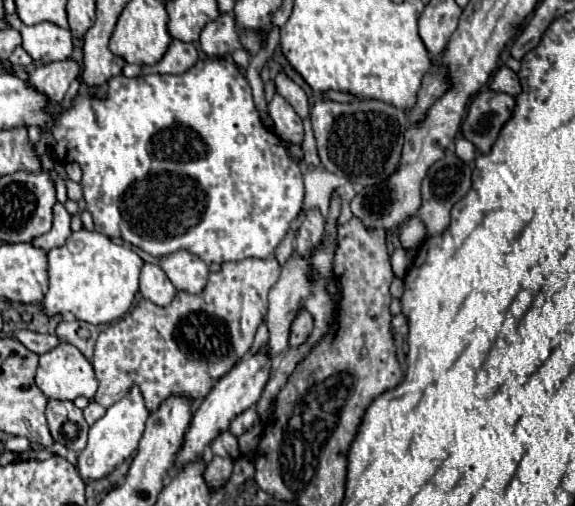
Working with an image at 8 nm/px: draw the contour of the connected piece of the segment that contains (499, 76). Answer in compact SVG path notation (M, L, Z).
M500 67L500 69L494 73L494 77L492 77L492 81L490 81L490 89L508 93L508 95L512 95L512 97L516 97L516 95L522 93L518 75L516 75L510 67Z

